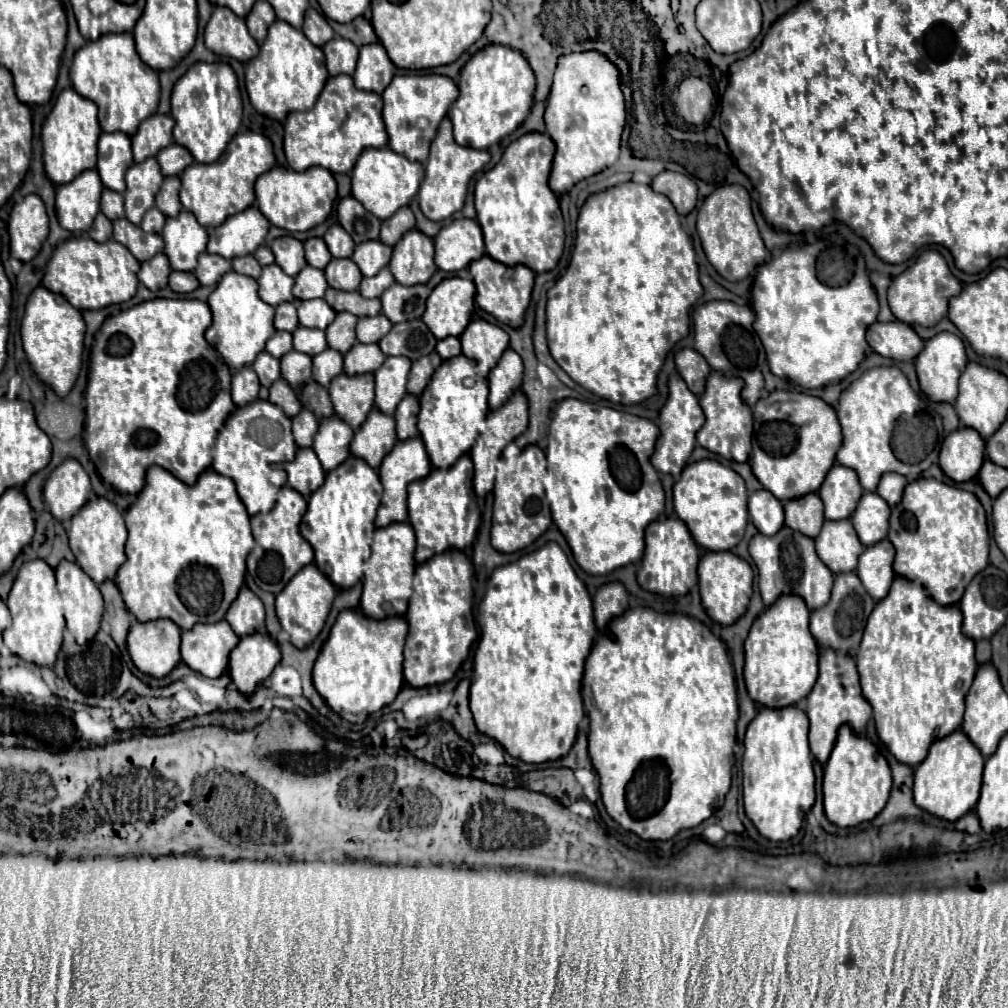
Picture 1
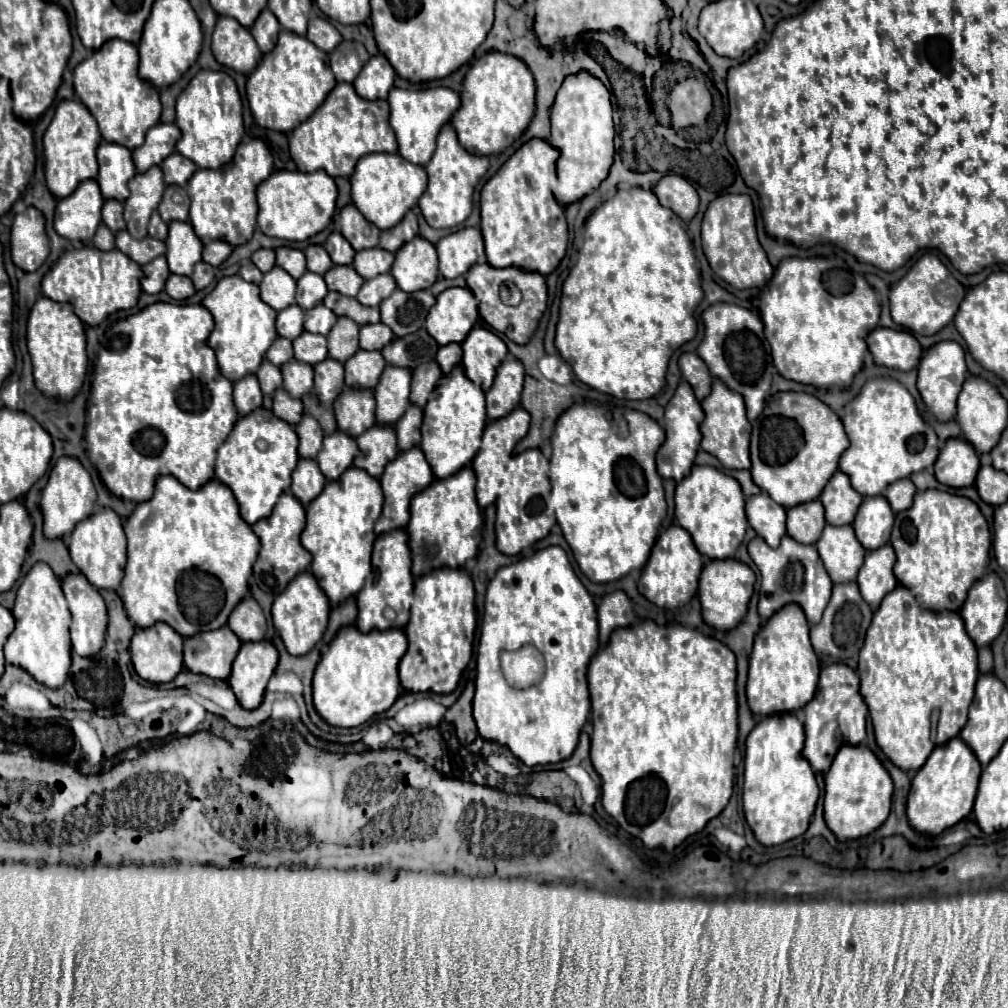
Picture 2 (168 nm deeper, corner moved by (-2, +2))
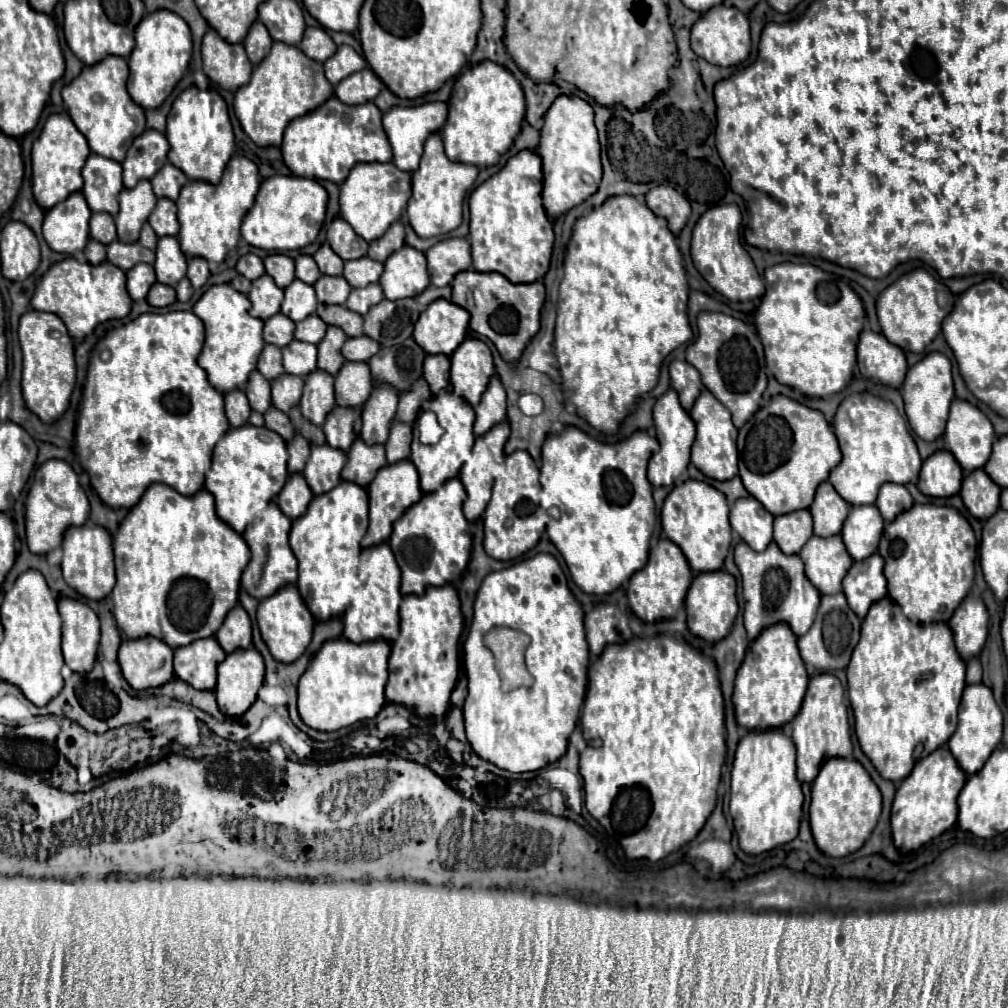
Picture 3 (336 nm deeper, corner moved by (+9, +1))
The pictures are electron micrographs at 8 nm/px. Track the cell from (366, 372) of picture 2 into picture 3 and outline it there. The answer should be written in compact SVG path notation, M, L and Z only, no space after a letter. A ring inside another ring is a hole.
M344 362L334 382L338 406L364 406L372 390L372 374L366 362Z

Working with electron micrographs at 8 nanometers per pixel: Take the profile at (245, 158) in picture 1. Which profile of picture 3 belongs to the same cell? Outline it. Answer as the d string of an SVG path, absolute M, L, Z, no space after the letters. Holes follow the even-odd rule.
M234 154L224 168L224 174L218 184L204 180L190 180L182 186L176 200L178 222L180 222L180 248L188 256L202 256L208 262L222 262L240 240L240 222L244 214L254 204L254 194L260 186L260 174L252 160L246 156Z

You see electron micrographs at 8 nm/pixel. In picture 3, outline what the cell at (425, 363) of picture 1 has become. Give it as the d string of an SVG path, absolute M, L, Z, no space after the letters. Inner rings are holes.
M420 376L420 378L414 382L414 386L410 386L410 390L406 390L406 392L400 394L396 418L398 418L400 422L414 424L414 420L416 420L416 416L418 416L418 412L420 412L420 404L422 404L426 398L430 398L430 396L432 396L430 386L428 386L428 382Z

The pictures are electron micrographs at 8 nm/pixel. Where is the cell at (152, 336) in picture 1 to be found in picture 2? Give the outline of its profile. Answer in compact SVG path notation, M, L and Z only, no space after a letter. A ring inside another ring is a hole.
M155 303L105 333L91 385L85 441L91 463L115 497L147 501L159 475L173 475L189 489L199 489L213 479L217 447L231 433L239 415L233 405L233 384L220 374L215 353L207 345L211 331L213 317L203 305Z

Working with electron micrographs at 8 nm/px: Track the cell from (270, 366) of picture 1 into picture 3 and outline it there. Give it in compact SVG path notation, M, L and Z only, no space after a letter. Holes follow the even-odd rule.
M254 370L244 390L250 400L250 406L258 412L266 412L266 406L270 406L270 380L266 380L258 370Z

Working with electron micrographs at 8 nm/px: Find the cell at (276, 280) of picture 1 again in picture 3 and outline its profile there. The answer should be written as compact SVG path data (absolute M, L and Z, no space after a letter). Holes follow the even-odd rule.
M268 274L256 278L252 282L252 290L248 294L250 302L252 302L252 310L250 314L256 318L270 318L274 314L280 312L280 302L282 302L282 288L276 286L274 278L270 278Z

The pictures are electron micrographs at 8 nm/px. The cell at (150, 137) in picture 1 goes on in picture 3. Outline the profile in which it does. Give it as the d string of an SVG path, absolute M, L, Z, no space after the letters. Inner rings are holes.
M144 130L134 138L126 160L122 162L124 186L134 186L138 178L152 178L166 164L168 150L170 144L158 130Z

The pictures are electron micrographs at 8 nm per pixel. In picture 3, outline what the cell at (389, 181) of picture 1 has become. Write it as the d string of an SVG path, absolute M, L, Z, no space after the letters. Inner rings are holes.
M360 162L340 184L340 216L366 242L380 238L396 222L410 200L412 174L398 170L392 162Z

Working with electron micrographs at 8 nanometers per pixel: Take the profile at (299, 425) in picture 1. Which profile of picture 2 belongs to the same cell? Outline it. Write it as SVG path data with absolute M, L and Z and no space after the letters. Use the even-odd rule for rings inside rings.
M305 415L303 421L295 427L295 433L299 435L299 455L315 459L323 441L323 429L319 423L313 417Z

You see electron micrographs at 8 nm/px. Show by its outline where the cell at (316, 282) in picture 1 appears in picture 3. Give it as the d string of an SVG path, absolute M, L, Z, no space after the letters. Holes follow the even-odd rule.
M294 280L288 288L284 288L284 300L282 300L282 314L292 318L294 322L314 314L318 306L318 298L314 294L314 288L302 280Z

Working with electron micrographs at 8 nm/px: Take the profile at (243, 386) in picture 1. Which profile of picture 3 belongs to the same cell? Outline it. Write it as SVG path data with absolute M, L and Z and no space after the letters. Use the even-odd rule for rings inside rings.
M238 388L230 390L224 394L224 398L226 398L226 416L228 416L230 426L244 426L252 410L244 390L238 390Z

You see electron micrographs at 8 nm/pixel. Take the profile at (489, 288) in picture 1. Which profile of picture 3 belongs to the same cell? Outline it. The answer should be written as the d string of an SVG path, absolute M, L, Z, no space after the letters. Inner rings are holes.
M464 270L456 274L452 282L452 302L466 308L470 312L470 328L494 342L498 352L504 360L516 362L528 344L528 340L540 330L540 308L544 304L544 284L530 282L530 284L512 284L506 276L498 272L478 272L478 270ZM500 310L512 310L516 322L506 324L504 328L496 326L494 314Z

